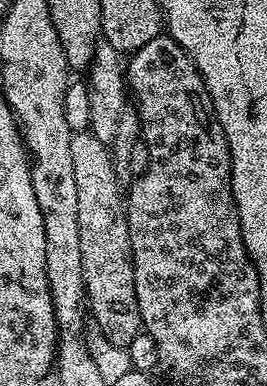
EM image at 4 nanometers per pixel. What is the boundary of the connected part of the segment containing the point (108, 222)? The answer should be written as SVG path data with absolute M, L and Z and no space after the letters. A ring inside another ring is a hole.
M91 130L87 131L78 131L75 132L72 136L72 140L70 141L70 157L74 161L74 182L78 189L78 242L82 244L82 273L84 274L84 293L86 296L86 307L87 310L90 312L90 319L94 322L95 330L100 331L106 337L106 341L110 341L114 345L118 345L119 347L127 347L130 345L130 341L134 341L134 337L138 334L141 334L142 331L142 324L140 321L140 310L138 309L138 297L134 293L134 261L132 260L132 246L130 245L130 229L128 228L128 212L126 210L126 199L125 196L122 194L122 187L120 191L120 183L122 183L121 176L116 174L116 164L112 162L112 153L109 147L109 144L103 143L102 141L98 141L98 137L94 137L91 133Z

